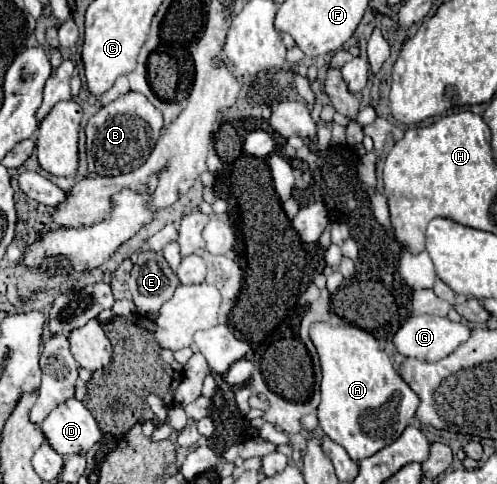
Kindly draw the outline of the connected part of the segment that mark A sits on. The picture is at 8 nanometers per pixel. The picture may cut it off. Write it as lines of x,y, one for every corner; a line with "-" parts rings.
322,321
322,323
312,323
310,339
318,351
320,367
322,367
322,383
320,383
322,399
318,405
320,429
332,441
340,443
354,461
370,457
380,449
384,449
386,445
394,443
402,435
402,431
408,427
410,419
414,417
416,407
420,405
420,399
410,389
410,385
396,373
390,357
386,355
384,349
380,349
376,337
350,323
332,325
328,321

